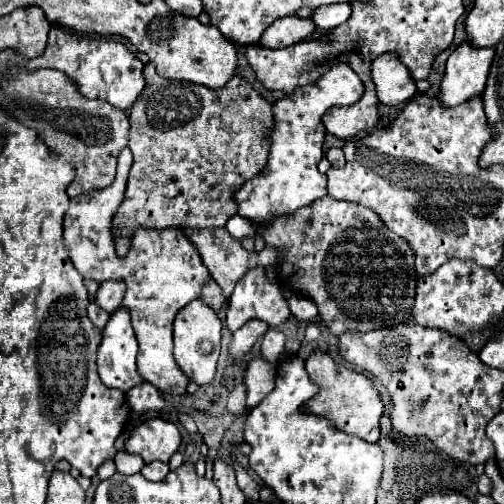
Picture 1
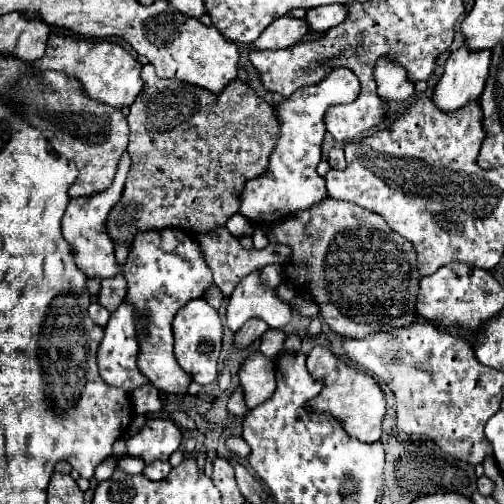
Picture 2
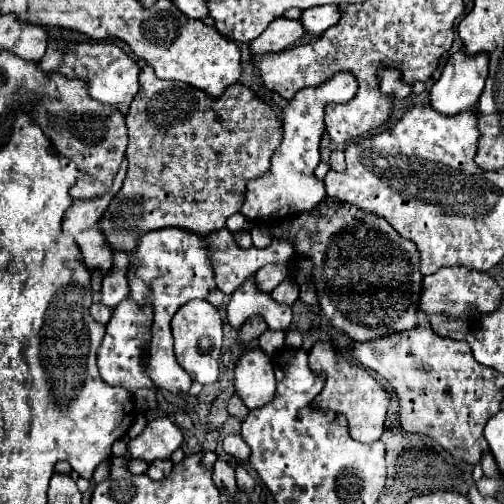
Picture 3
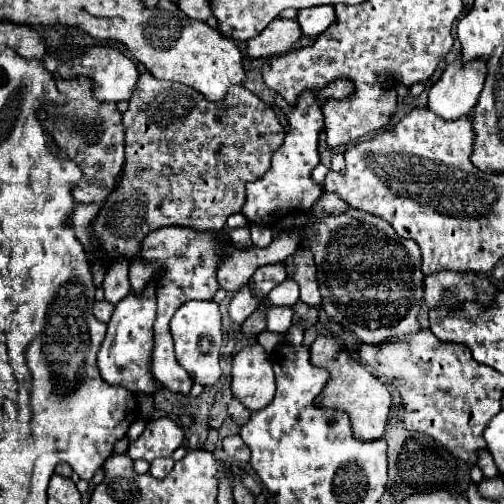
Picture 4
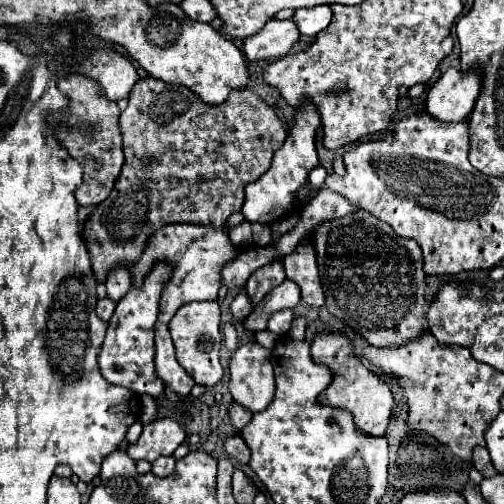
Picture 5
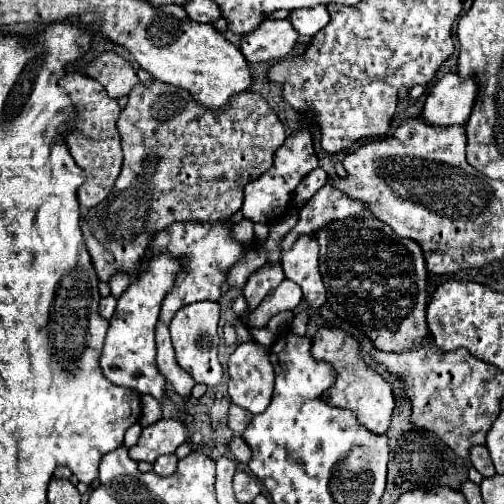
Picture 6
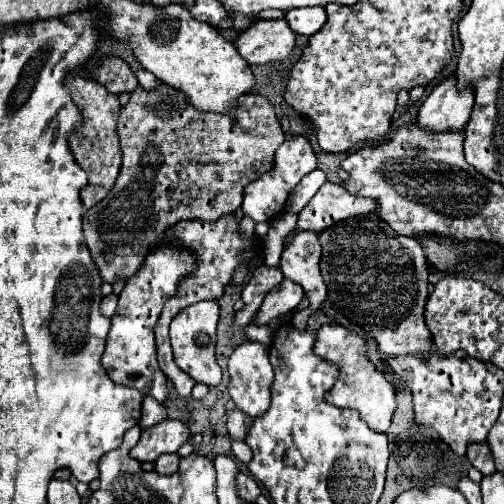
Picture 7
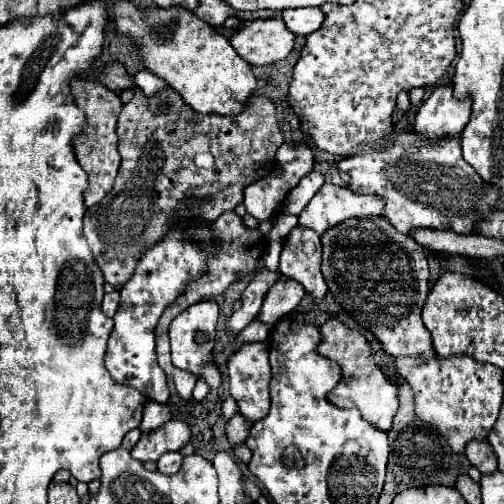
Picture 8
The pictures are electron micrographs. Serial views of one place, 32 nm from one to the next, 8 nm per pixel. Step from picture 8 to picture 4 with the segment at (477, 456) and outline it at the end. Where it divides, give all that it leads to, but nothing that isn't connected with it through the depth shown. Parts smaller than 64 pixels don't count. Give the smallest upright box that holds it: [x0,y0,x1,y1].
[476,450,498,478]

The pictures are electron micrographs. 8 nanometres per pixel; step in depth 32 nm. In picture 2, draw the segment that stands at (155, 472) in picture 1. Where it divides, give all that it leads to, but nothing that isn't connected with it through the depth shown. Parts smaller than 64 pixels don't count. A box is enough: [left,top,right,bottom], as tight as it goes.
[144,460,172,480]

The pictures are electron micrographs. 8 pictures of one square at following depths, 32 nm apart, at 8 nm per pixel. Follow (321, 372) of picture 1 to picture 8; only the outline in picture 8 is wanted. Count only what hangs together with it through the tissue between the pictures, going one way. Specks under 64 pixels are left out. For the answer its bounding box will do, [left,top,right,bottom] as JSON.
[318,318,398,430]

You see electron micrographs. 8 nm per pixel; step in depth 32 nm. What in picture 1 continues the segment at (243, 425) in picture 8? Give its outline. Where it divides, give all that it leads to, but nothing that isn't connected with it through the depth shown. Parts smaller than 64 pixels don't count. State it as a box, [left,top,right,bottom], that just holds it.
[228,384,246,414]

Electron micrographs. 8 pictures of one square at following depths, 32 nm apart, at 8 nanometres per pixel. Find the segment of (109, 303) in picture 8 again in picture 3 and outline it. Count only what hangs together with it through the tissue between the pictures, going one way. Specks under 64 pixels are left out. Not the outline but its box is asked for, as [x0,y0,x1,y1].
[90,302,112,324]

